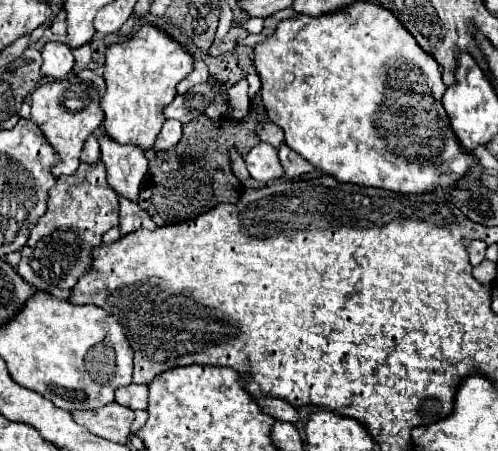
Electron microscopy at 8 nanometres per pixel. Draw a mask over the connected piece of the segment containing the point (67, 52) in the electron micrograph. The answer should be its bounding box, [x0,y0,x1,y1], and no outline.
[41,42,75,80]

